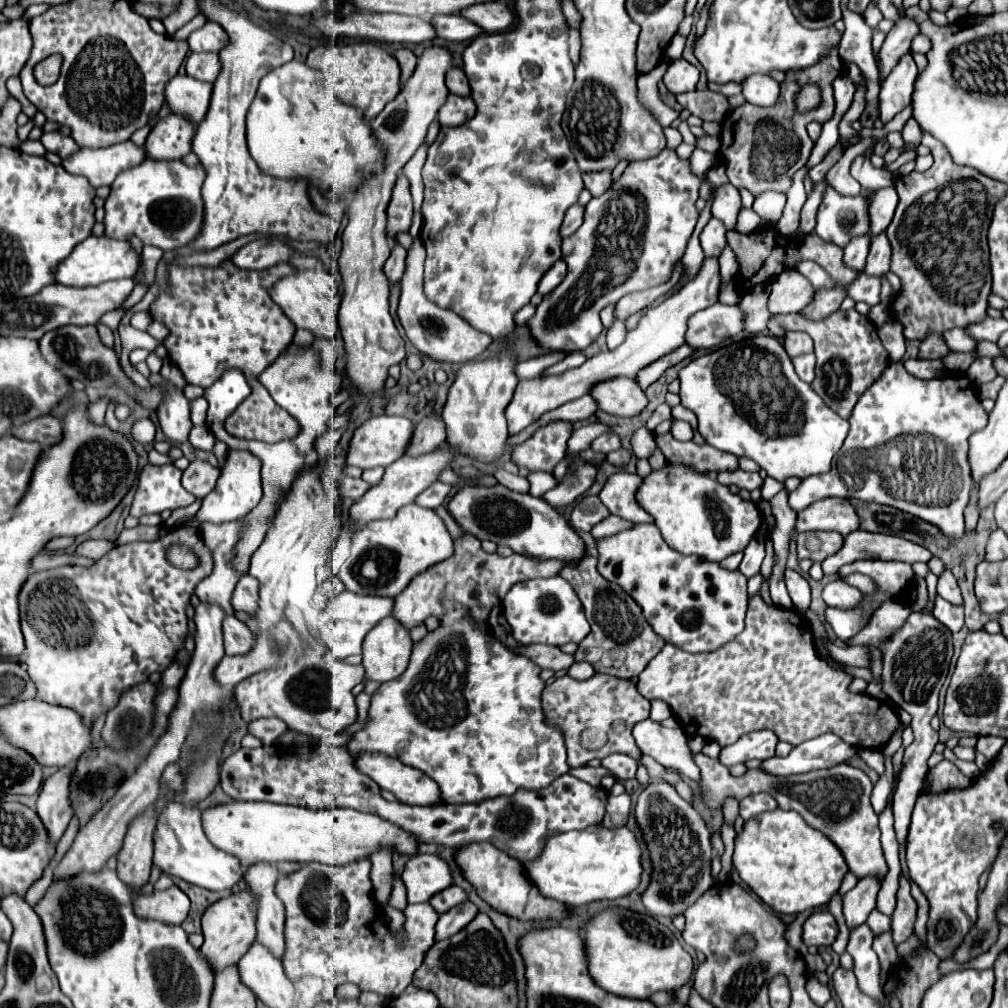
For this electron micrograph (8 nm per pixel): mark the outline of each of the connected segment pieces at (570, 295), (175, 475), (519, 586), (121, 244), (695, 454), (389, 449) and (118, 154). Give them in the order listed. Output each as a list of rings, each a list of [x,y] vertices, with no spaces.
[[[663,149],[659,155],[655,155],[655,157],[651,157],[651,159],[631,161],[631,163],[627,165],[627,169],[623,171],[623,175],[621,175],[617,181],[613,181],[611,187],[609,187],[603,195],[593,197],[593,199],[587,203],[583,225],[581,225],[571,237],[563,239],[563,259],[565,259],[565,263],[569,265],[569,273],[567,273],[565,281],[563,281],[557,289],[553,289],[553,293],[545,295],[543,303],[537,307],[535,317],[529,321],[529,327],[531,327],[531,331],[533,331],[533,337],[543,345],[545,351],[557,351],[557,349],[577,351],[577,349],[589,347],[589,345],[597,339],[597,335],[603,331],[603,325],[601,325],[601,319],[599,319],[599,311],[601,311],[603,307],[607,307],[609,303],[617,303],[617,301],[619,301],[621,297],[625,297],[627,293],[645,291],[645,289],[649,289],[649,287],[661,285],[661,283],[665,283],[665,281],[671,277],[671,271],[673,271],[675,263],[683,257],[685,247],[687,247],[687,241],[689,241],[689,237],[691,237],[691,233],[693,233],[693,229],[695,229],[697,217],[699,217],[699,211],[695,209],[695,201],[697,201],[697,197],[699,197],[699,185],[701,185],[701,179],[691,171],[689,161],[677,157],[677,153],[671,151],[671,149]]]
[[[147,463],[139,473],[139,485],[131,505],[131,515],[139,519],[141,515],[161,513],[165,509],[173,511],[187,507],[193,501],[195,497],[181,487],[181,471],[173,463]]]
[[[559,575],[515,583],[503,599],[503,615],[511,625],[513,639],[521,645],[545,643],[561,647],[565,643],[581,643],[591,631],[577,593]]]
[[[107,235],[103,237],[87,237],[85,241],[81,241],[69,259],[65,259],[57,269],[55,269],[55,281],[63,283],[63,285],[73,285],[73,287],[87,287],[87,285],[101,285],[105,281],[113,281],[113,279],[125,279],[125,277],[133,277],[139,269],[139,255],[137,251],[131,247],[129,241],[119,241],[119,239],[111,239]]]
[[[671,433],[657,435],[659,449],[671,465],[685,465],[695,469],[697,473],[719,473],[719,471],[735,471],[737,457],[731,453],[723,453],[713,449],[711,445],[697,445],[693,441],[677,441]]]
[[[373,417],[365,421],[353,435],[347,455],[347,465],[357,465],[361,469],[387,467],[407,453],[413,437],[413,423],[407,417]]]
[[[123,141],[105,149],[79,149],[71,157],[63,159],[61,165],[71,175],[83,175],[93,187],[111,185],[115,177],[139,165],[145,159],[145,149],[133,141]]]

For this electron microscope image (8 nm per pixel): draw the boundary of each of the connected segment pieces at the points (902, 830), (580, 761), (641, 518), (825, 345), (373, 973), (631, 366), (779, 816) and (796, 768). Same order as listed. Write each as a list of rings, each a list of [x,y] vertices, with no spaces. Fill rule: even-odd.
[[[913,611],[905,627],[883,645],[883,681],[885,681],[883,691],[891,701],[895,701],[895,705],[899,705],[911,715],[911,729],[915,735],[915,741],[905,749],[901,777],[897,783],[897,791],[893,795],[895,833],[899,843],[905,843],[909,817],[915,799],[923,789],[925,773],[929,771],[927,759],[933,753],[933,747],[937,745],[937,731],[931,729],[929,721],[937,713],[937,699],[947,677],[951,657],[953,657],[953,643],[949,629],[945,629],[945,625],[941,625],[933,615],[923,615],[917,611]]]
[[[599,673],[587,681],[577,681],[577,679],[571,679],[569,675],[565,675],[565,677],[555,679],[551,685],[547,685],[543,689],[541,705],[543,705],[545,723],[563,733],[569,767],[581,767],[587,761],[603,759],[609,753],[625,753],[637,761],[641,759],[641,757],[637,757],[637,745],[633,741],[631,729],[637,721],[647,719],[647,699],[641,697],[641,693],[637,691],[637,685],[633,681],[599,675]],[[587,727],[607,727],[609,741],[603,749],[587,751],[581,747],[579,735]]]
[[[617,471],[607,479],[605,487],[599,493],[599,499],[617,517],[623,517],[633,523],[653,523],[653,517],[641,505],[637,505],[635,499],[635,493],[641,483],[643,477],[639,477],[637,473]]]
[[[839,309],[821,321],[811,321],[803,315],[775,315],[769,321],[769,331],[805,331],[811,335],[817,357],[815,379],[811,387],[825,401],[825,405],[843,419],[849,419],[855,403],[861,397],[861,391],[875,383],[889,365],[889,355],[877,337],[875,325],[855,309]]]
[[[369,859],[335,867],[307,863],[277,881],[275,895],[285,907],[287,949],[283,967],[293,983],[299,977],[315,975],[335,985],[357,983],[361,991],[375,991],[391,999],[399,997],[411,983],[417,965],[421,965],[421,957],[425,957],[425,949],[433,945],[439,913],[429,903],[407,905],[399,945],[373,897],[369,871]]]
[[[705,257],[699,273],[683,289],[679,289],[675,295],[667,297],[657,307],[651,307],[641,317],[639,325],[633,331],[627,333],[625,343],[621,343],[615,351],[599,353],[599,355],[587,359],[581,367],[569,369],[569,371],[561,373],[561,375],[541,375],[541,377],[535,377],[535,379],[519,381],[519,385],[515,387],[513,399],[505,409],[509,433],[511,435],[519,433],[521,429],[535,423],[543,413],[553,411],[553,409],[561,407],[563,403],[573,401],[573,399],[577,399],[581,395],[587,395],[589,387],[599,383],[599,381],[613,379],[613,377],[631,377],[633,379],[639,369],[649,365],[649,361],[655,361],[657,357],[661,357],[665,353],[671,353],[673,349],[683,345],[689,317],[695,315],[697,311],[707,309],[707,307],[717,303],[719,281],[721,281],[721,277],[719,277],[719,261],[717,261],[717,257]]]
[[[779,807],[745,821],[735,837],[733,867],[763,903],[783,915],[797,915],[829,903],[847,873],[841,851],[821,831],[809,827],[799,813]]]
[[[825,733],[809,739],[797,747],[787,757],[771,757],[761,763],[761,769],[769,775],[787,777],[795,773],[807,773],[813,769],[829,769],[839,763],[847,763],[855,757],[857,749],[845,743],[835,733]]]

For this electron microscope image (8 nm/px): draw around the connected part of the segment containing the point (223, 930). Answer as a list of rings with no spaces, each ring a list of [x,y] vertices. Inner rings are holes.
[[[245,887],[239,893],[231,893],[205,909],[201,917],[205,943],[201,951],[215,971],[225,969],[225,965],[235,965],[247,953],[247,949],[253,945],[257,937],[255,923],[257,923],[257,897],[249,887]]]

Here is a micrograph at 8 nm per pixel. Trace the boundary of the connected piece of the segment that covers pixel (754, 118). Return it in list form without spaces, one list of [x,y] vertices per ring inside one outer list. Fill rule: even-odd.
[[[831,49],[827,57],[821,57],[815,65],[805,69],[789,69],[785,73],[785,81],[781,83],[779,99],[773,107],[757,107],[745,103],[729,113],[723,121],[721,131],[721,157],[725,159],[729,181],[741,189],[749,189],[753,195],[763,191],[779,191],[787,193],[793,183],[793,173],[805,165],[811,155],[813,141],[807,135],[807,123],[817,119],[831,119],[835,113],[833,99],[833,81],[845,73],[845,63],[841,61],[837,49]],[[805,81],[817,81],[825,93],[825,101],[813,113],[793,113],[793,93],[797,93],[797,85]]]

